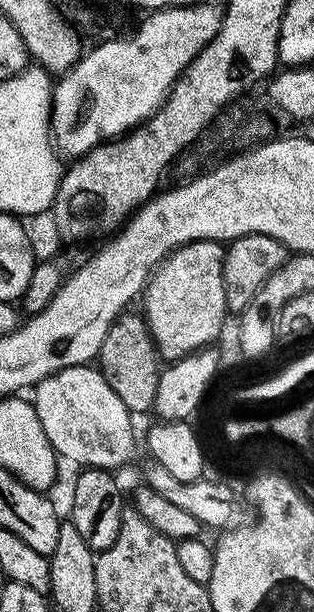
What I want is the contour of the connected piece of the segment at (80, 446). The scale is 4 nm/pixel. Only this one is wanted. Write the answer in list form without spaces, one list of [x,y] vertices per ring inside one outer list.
[[[69,366],[34,384],[31,396],[47,439],[59,457],[69,457],[79,467],[116,471],[135,453],[132,412],[107,385],[101,371],[94,366]]]

